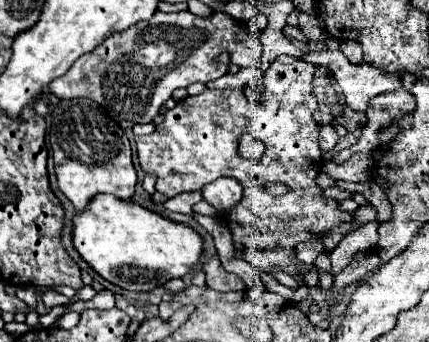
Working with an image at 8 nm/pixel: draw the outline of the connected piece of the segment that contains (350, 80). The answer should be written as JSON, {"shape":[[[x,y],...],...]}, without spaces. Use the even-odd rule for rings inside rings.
{"shape":[[[340,50],[309,52],[302,60],[334,71],[334,79],[340,85],[348,107],[354,111],[366,111],[372,97],[398,89],[402,83],[396,73],[368,67],[368,63],[350,63]]]}

